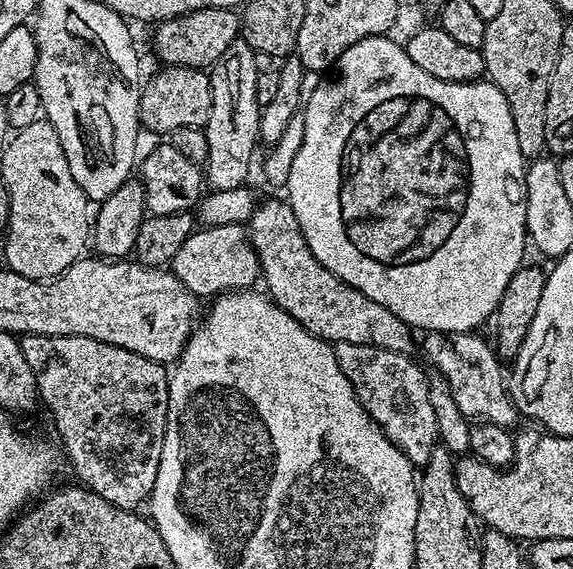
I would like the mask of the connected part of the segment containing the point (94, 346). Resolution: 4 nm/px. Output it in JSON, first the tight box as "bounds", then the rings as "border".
{"bounds":[19,334,169,510],"border":[[[25,334],[19,338],[21,352],[25,360],[29,360],[29,368],[33,368],[35,377],[35,389],[38,397],[47,405],[51,418],[55,421],[55,430],[63,441],[63,450],[75,469],[75,474],[80,483],[92,490],[101,500],[109,500],[122,510],[140,509],[139,505],[146,503],[153,492],[153,484],[157,484],[157,472],[161,464],[161,444],[165,440],[165,424],[167,423],[167,405],[169,404],[169,370],[162,362],[154,362],[145,356],[137,356],[137,352],[129,352],[129,348],[117,348],[113,344],[105,344],[101,340],[93,340],[89,336],[41,336],[40,334]]]}

